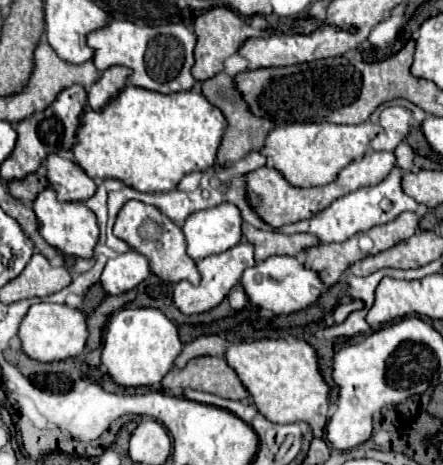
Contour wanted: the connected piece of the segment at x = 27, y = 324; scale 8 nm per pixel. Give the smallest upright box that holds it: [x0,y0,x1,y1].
[19,302,87,362]

